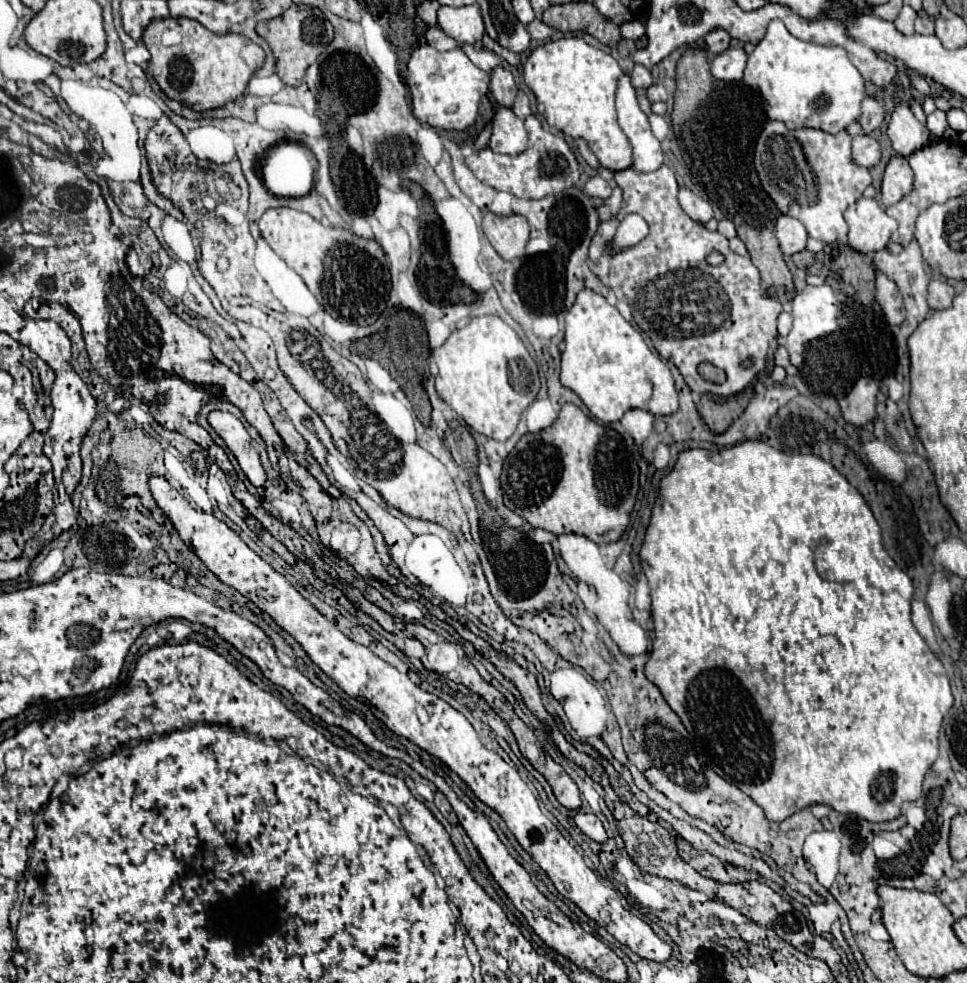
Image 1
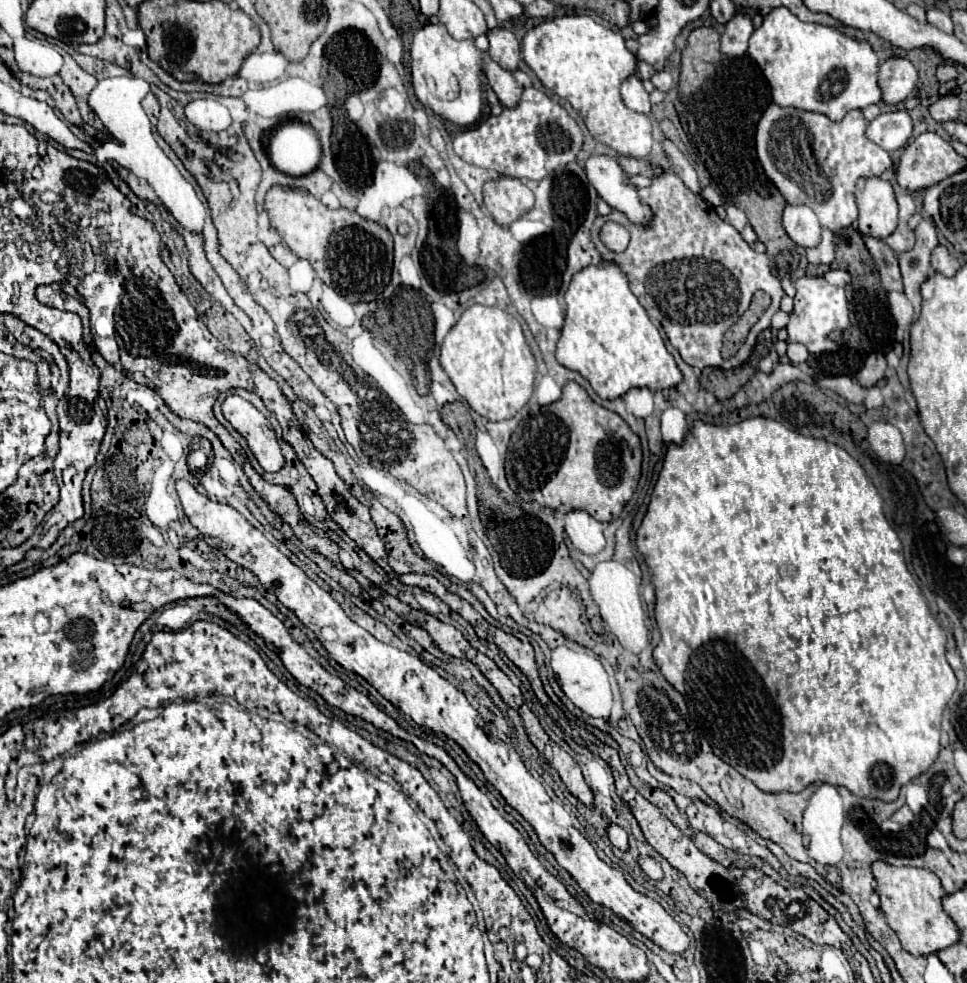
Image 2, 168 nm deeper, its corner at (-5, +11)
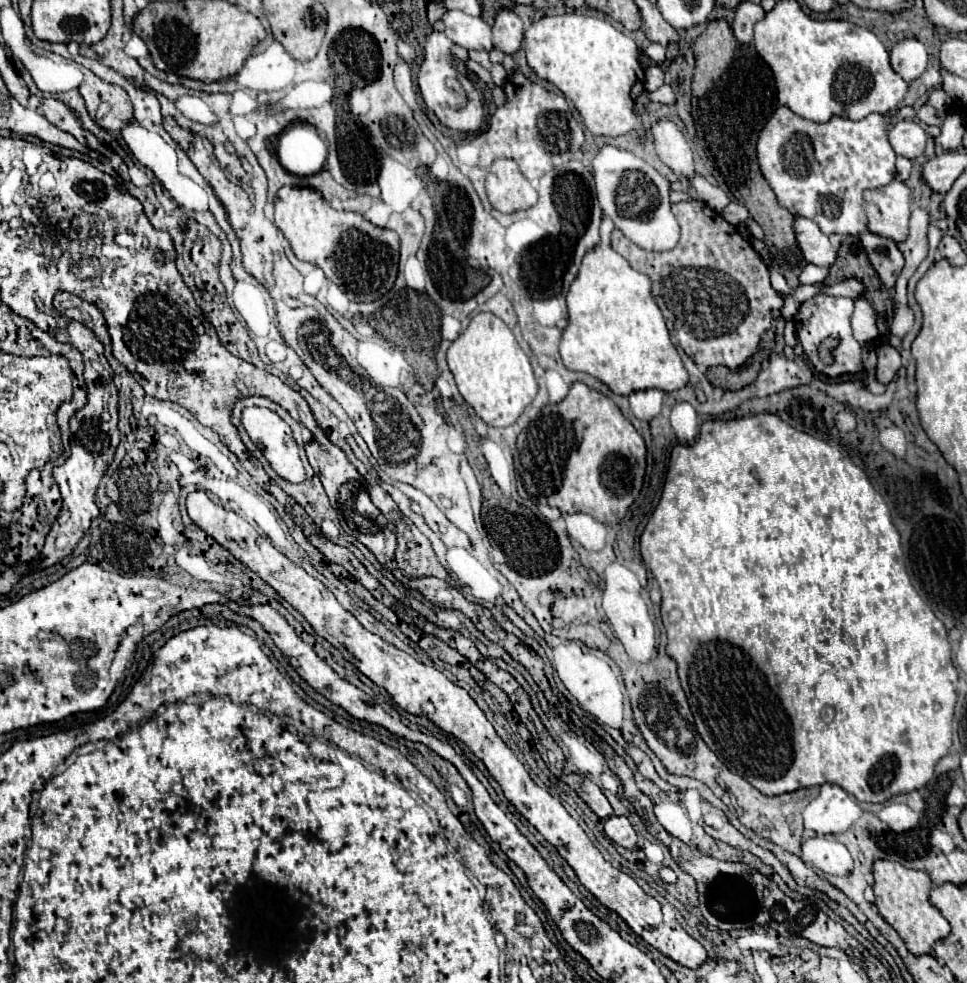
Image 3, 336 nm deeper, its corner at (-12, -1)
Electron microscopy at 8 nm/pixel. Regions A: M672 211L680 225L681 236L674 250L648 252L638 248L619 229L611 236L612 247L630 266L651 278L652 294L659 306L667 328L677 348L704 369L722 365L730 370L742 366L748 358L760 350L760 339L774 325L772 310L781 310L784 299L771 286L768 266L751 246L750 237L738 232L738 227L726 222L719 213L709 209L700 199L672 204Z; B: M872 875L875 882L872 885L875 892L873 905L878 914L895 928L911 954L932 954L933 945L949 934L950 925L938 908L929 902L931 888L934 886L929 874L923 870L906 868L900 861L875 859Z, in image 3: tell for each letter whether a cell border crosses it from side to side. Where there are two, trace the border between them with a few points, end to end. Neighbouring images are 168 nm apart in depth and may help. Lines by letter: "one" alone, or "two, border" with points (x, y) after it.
A: one
B: one

